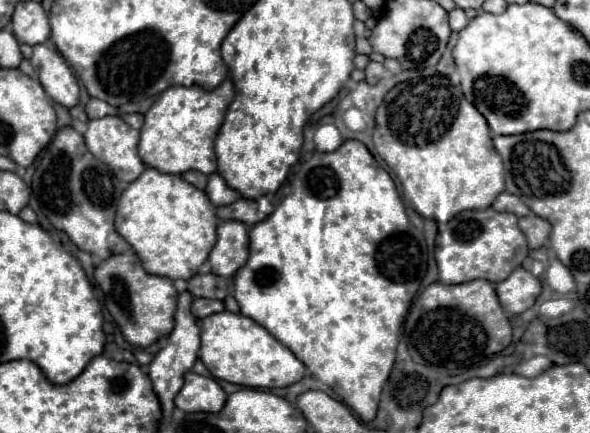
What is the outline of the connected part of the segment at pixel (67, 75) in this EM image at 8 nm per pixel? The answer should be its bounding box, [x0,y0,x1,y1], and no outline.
[33,44,79,108]

